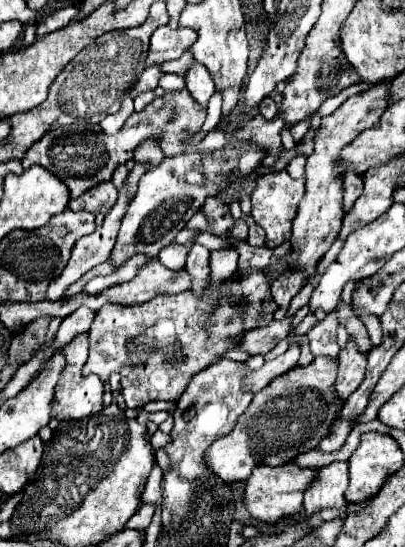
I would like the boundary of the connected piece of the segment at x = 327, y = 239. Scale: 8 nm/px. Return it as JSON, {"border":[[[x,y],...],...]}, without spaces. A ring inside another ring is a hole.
{"border":[[[377,84],[375,88],[351,96],[343,102],[333,114],[321,118],[321,126],[315,132],[315,150],[307,158],[307,190],[299,204],[299,212],[293,220],[293,236],[291,236],[291,254],[287,256],[287,266],[291,270],[305,270],[307,278],[317,272],[317,264],[331,248],[335,238],[339,236],[343,222],[343,204],[341,204],[341,178],[335,176],[335,162],[339,160],[339,152],[343,146],[353,142],[363,130],[377,126],[379,116],[387,108],[389,100],[389,84]]]}

